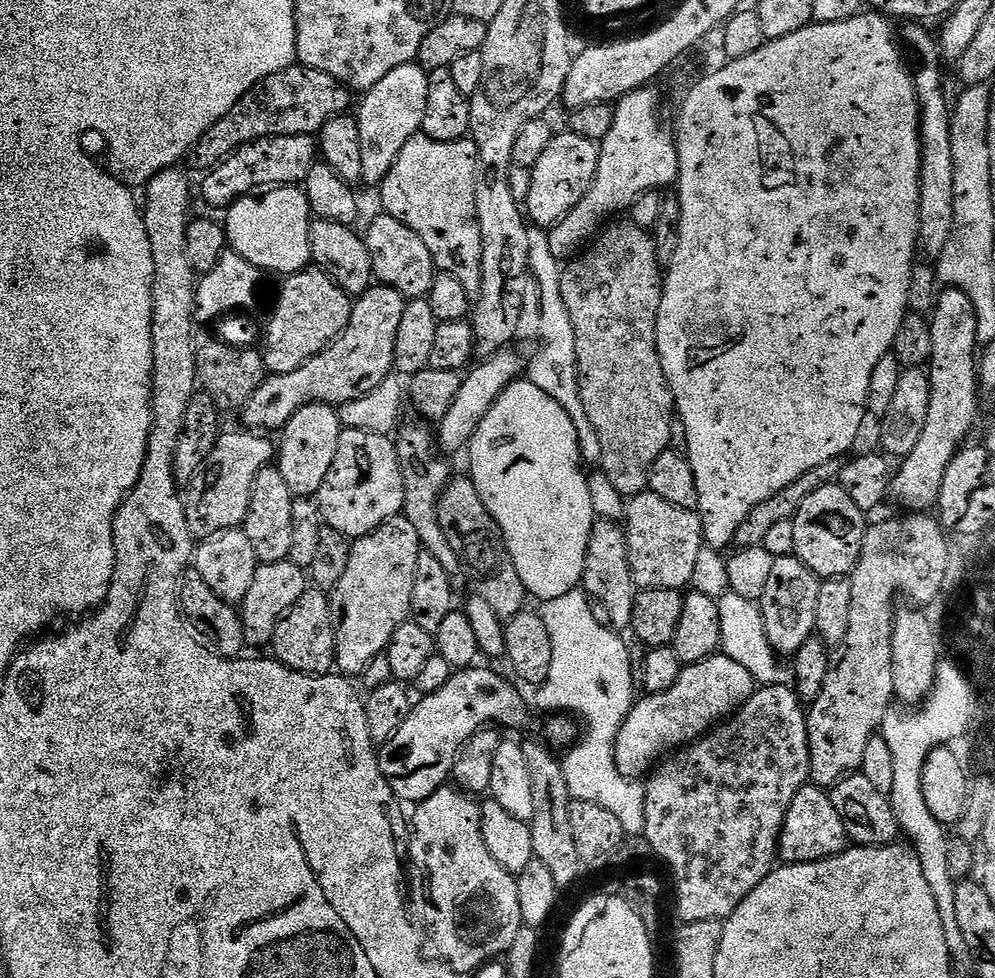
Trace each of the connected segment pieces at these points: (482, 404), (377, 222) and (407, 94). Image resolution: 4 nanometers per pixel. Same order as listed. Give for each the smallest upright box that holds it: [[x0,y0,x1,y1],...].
[[438,350,525,453],[366,214,437,301],[358,62,428,186]]

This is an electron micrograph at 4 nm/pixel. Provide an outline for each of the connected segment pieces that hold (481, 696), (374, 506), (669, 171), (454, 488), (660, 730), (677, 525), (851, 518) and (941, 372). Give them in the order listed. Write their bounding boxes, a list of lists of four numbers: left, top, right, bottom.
[[378,666,528,806],[314,428,404,541],[548,86,680,261],[440,475,530,622],[614,654,754,782],[627,492,706,589],[790,483,866,581],[891,287,978,512]]

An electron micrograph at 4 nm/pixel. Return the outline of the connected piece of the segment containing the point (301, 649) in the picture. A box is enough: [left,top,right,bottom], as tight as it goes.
[271,586,336,676]

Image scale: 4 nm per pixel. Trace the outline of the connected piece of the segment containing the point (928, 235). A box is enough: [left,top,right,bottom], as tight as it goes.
[902,22,954,261]

